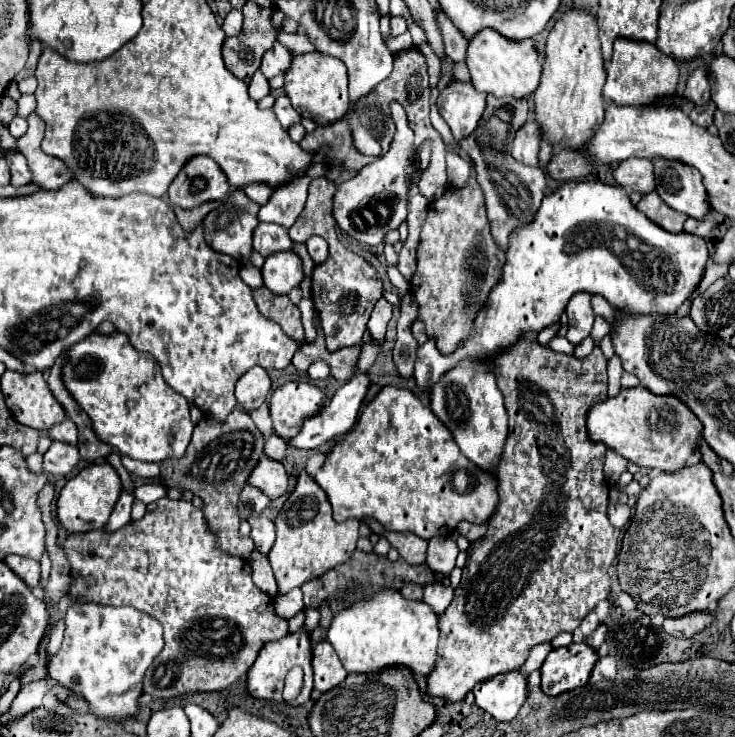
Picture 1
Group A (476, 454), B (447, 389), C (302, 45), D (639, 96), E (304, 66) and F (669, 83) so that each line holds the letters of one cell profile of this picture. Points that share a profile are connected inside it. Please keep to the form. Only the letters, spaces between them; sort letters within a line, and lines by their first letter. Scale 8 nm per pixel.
A B
C
D F
E

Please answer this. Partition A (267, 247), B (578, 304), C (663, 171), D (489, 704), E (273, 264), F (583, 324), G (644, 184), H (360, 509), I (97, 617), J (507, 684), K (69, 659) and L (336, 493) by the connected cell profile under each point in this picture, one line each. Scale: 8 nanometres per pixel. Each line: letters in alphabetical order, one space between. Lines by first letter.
A
B F
C
D J
E
G
H L
I K

